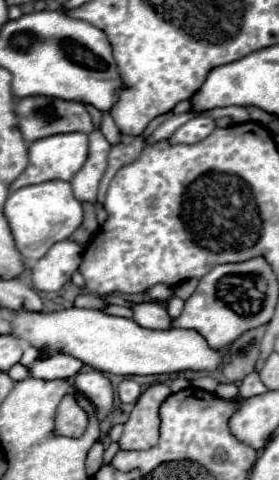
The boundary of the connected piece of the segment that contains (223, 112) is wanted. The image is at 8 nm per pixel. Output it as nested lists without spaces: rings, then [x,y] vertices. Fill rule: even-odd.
[[[224,107],[224,109],[214,109],[210,113],[202,113],[202,115],[208,115],[208,117],[230,117],[234,123],[244,123],[250,119],[250,113],[244,109],[244,107]]]

